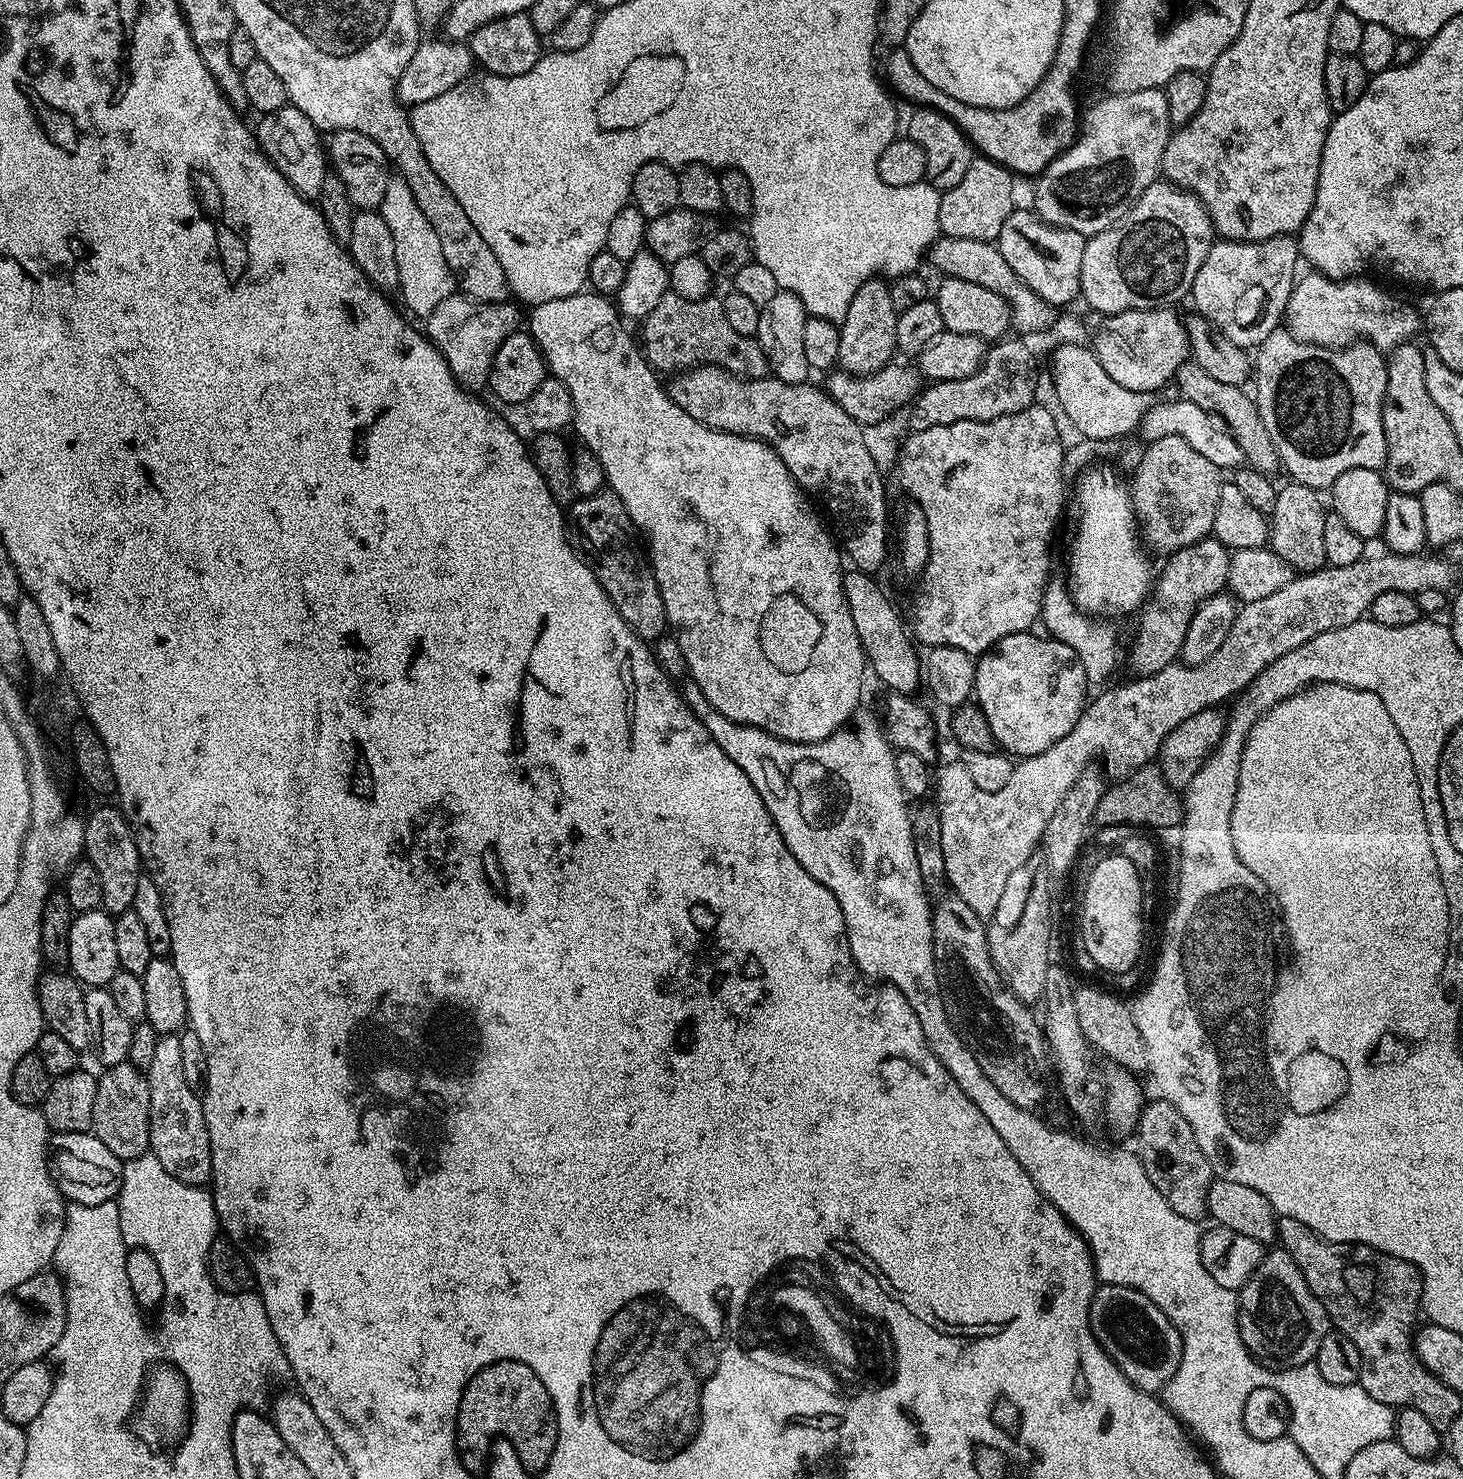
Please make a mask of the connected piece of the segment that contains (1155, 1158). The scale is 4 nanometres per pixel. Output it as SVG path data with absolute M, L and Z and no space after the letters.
M1149 1099L1140 1111L1140 1121L1134 1133L1134 1151L1142 1166L1146 1166L1146 1174L1150 1182L1154 1182L1158 1194L1170 1202L1170 1210L1174 1210L1174 1214L1182 1214L1182 1218L1203 1221L1208 1216L1208 1191L1214 1179L1212 1163L1206 1154L1202 1154L1202 1146L1198 1146L1198 1138L1194 1138L1190 1122L1178 1114L1169 1100L1155 1099Z

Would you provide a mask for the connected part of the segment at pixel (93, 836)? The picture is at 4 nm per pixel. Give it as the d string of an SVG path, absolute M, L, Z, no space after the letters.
M104 802L101 808L87 813L84 821L83 855L98 870L98 878L102 878L102 908L109 914L129 911L134 902L134 893L138 891L138 882L142 875L140 851L136 838L127 818L119 807Z

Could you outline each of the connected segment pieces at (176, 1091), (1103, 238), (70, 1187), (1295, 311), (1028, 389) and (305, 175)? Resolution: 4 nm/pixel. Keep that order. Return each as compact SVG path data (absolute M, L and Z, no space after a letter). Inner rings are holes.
M161 1035L150 1066L146 1069L150 1086L150 1142L151 1155L162 1162L166 1174L174 1174L178 1182L207 1185L212 1178L210 1134L204 1117L204 1101L197 1089L186 1082L182 1071L182 1042L179 1035Z
M1157 178L1150 186L1146 186L1146 190L1142 190L1140 197L1132 203L1132 209L1119 224L1110 226L1106 230L1102 230L1098 234L1094 234L1085 239L1084 249L1082 250L1080 296L1082 300L1085 300L1092 307L1091 311L1093 313L1103 314L1105 316L1113 316L1119 312L1129 312L1130 310L1138 310L1139 308L1162 308L1175 305L1175 300L1180 300L1183 296L1185 299L1191 293L1194 274L1198 274L1198 266L1202 266L1202 262L1206 262L1206 254L1211 250L1213 243L1214 229L1212 227L1212 220L1204 208L1204 203L1193 192L1187 192L1186 189L1180 188L1176 184L1171 184L1169 180Z
M91 1131L52 1132L48 1141L48 1168L65 1201L98 1206L120 1194L125 1161L119 1160Z
M1308 270L1293 283L1292 293L1284 311L1283 323L1287 331L1307 344L1317 344L1323 348L1346 348L1357 342L1373 344L1379 350L1391 350L1400 344L1409 343L1416 331L1421 331L1422 316L1408 304L1403 304L1396 296L1391 296L1384 288L1371 284L1368 278L1332 280L1315 270Z
M1001 338L985 351L984 363L970 378L954 378L950 382L932 382L921 391L920 395L912 401L908 412L909 429L912 432L918 430L930 430L930 426L950 426L954 422L966 422L967 420L993 420L1010 414L1018 414L1022 410L1033 407L1036 396L1036 379L1040 372L1036 369L1036 356L1032 348L1027 344L1027 339Z
M290 102L278 110L263 113L259 119L260 121L254 124L254 131L260 148L268 156L268 161L287 178L294 190L309 198L319 197L322 182L330 174L326 144L320 129Z

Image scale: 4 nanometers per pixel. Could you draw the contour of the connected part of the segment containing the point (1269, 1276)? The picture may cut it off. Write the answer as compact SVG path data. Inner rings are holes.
M1279 1246L1265 1251L1258 1270L1238 1289L1236 1321L1249 1354L1271 1369L1296 1368L1315 1361L1318 1346L1330 1330L1327 1310L1306 1286L1294 1258Z

